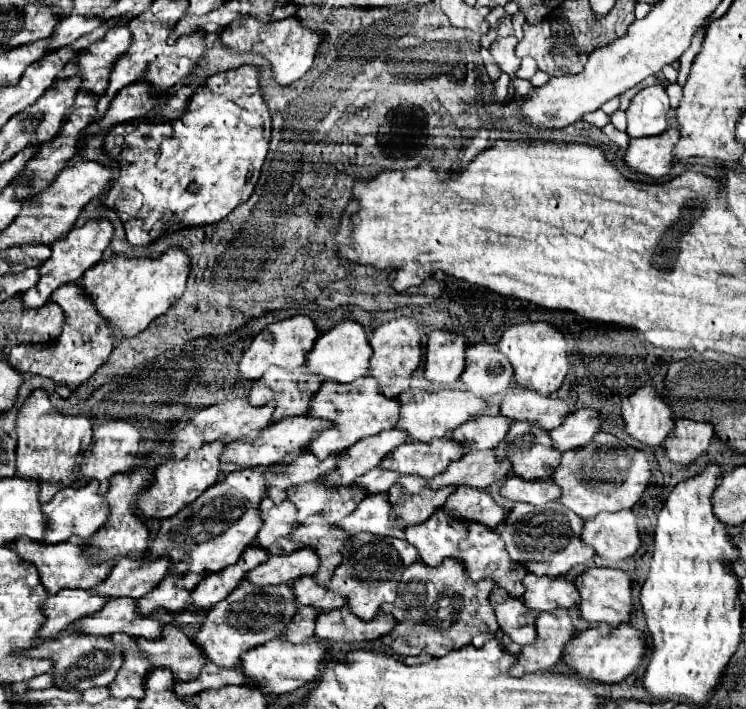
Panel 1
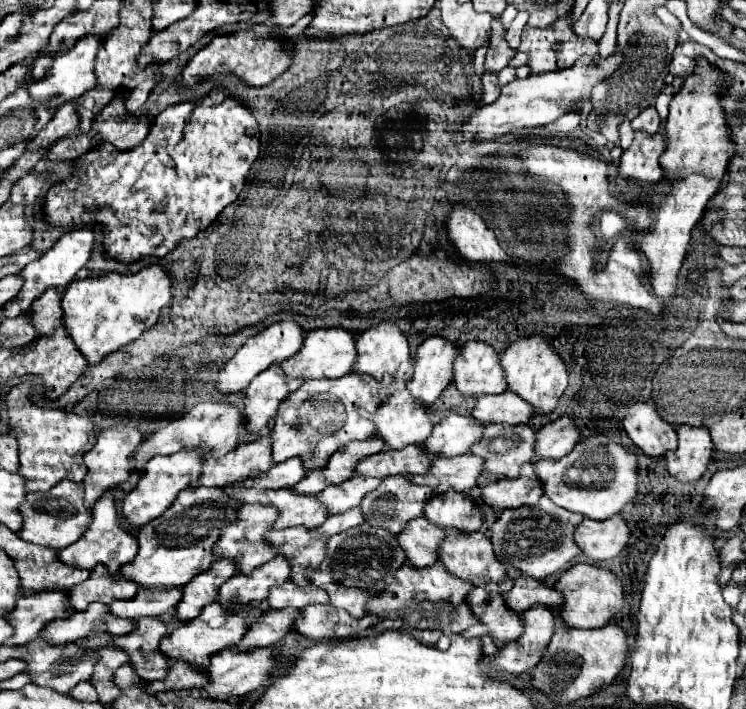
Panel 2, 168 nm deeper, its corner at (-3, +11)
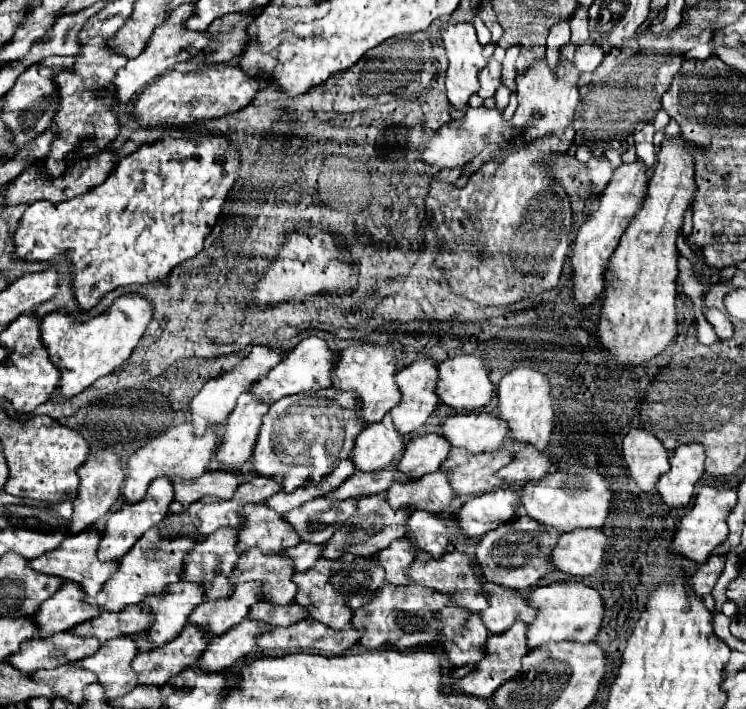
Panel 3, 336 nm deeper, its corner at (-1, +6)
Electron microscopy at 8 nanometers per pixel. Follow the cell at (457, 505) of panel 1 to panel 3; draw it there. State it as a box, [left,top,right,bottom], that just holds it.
[405,509,451,557]

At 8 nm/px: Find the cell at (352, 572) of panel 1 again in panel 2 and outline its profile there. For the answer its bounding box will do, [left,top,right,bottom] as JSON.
[307,524,405,618]

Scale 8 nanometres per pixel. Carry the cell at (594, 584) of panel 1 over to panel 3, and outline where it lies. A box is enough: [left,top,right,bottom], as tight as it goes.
[527,581,605,649]

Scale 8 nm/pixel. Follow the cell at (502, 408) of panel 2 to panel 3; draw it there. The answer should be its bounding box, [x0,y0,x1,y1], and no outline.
[441,411,509,453]

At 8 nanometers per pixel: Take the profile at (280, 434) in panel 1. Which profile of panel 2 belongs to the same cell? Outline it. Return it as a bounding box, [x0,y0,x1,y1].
[191,436,273,488]

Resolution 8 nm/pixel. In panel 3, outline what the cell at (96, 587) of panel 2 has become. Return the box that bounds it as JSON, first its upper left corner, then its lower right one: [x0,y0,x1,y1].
[37,581,101,637]

